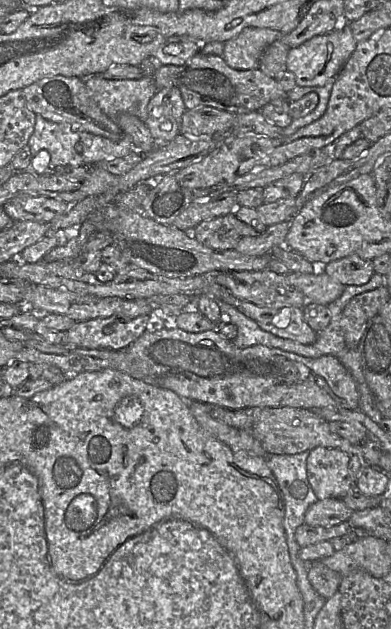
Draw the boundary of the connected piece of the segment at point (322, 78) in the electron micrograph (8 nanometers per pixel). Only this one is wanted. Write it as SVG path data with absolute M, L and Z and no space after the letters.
M341 23L333 31L311 38L303 44L290 48L287 55L287 71L294 74L296 85L322 87L338 75L357 46L348 23Z

